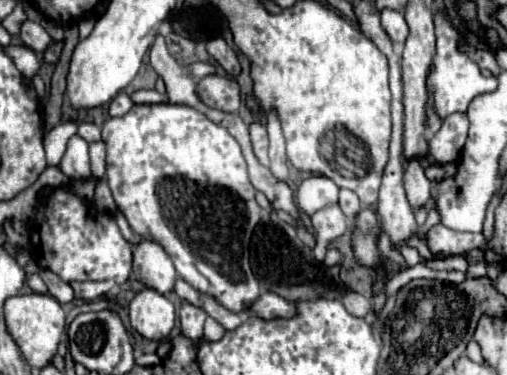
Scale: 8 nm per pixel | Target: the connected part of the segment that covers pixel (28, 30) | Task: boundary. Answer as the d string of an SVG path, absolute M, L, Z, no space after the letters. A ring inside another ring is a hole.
M26 20L20 26L20 38L36 54L42 54L52 44L52 38L48 36L48 32L38 22L32 22L32 20Z

